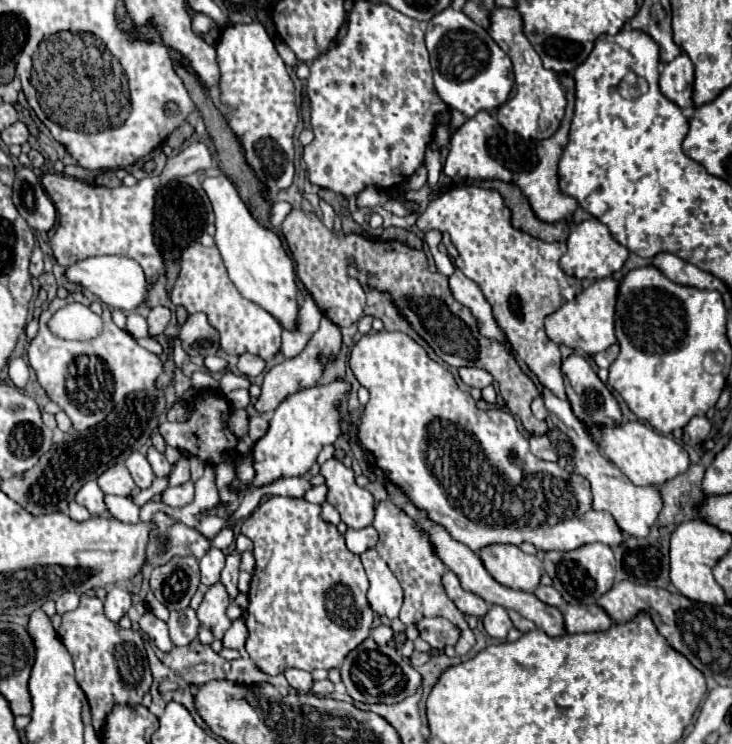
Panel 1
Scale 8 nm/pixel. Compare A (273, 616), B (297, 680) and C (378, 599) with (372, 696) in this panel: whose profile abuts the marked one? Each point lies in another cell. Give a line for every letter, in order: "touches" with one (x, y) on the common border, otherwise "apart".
A: touches (352, 649)
B: apart
C: apart

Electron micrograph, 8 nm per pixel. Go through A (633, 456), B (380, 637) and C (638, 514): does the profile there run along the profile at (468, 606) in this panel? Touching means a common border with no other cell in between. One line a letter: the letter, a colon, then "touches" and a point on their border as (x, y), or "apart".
A: apart
B: apart
C: apart

